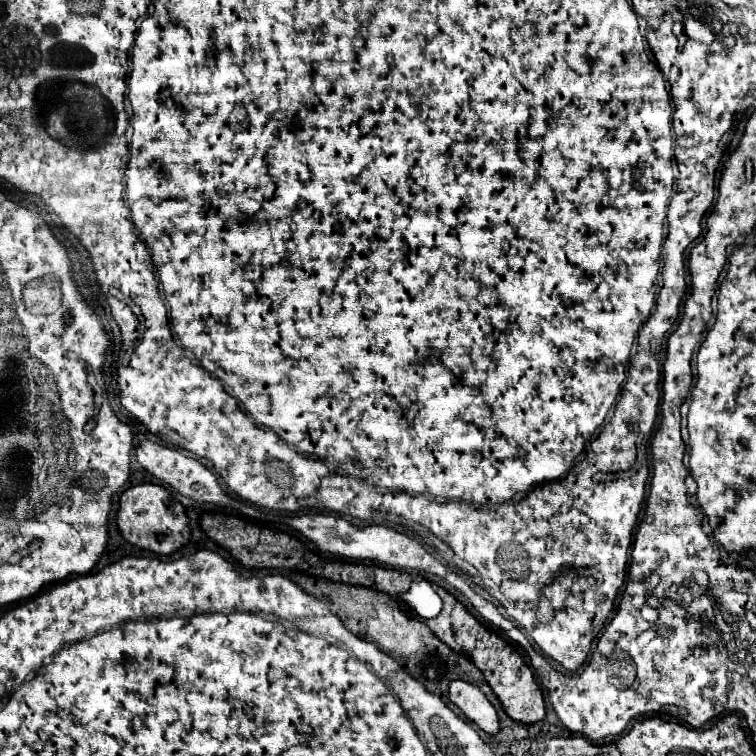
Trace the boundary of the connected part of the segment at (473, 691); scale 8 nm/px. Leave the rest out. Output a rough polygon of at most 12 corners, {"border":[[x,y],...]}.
{"border":[[452,680],[448,698],[488,734],[498,716],[478,686]]}

